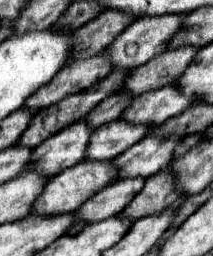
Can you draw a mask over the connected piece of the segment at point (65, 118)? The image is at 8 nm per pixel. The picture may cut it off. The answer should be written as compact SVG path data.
M112 71L106 79L102 79L88 91L68 95L66 99L38 111L38 117L34 117L34 121L30 121L30 129L26 129L26 133L22 133L22 137L18 139L18 145L30 145L34 149L44 139L58 133L62 127L72 125L74 119L76 121L84 119L84 115L90 113L104 97L120 91L122 77L126 73L128 71Z

